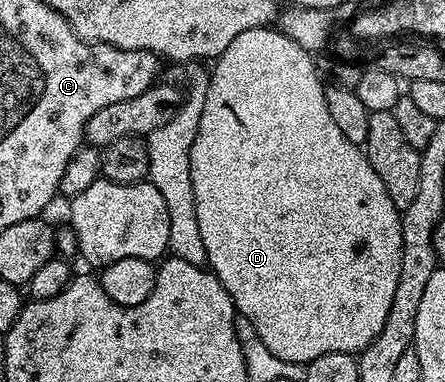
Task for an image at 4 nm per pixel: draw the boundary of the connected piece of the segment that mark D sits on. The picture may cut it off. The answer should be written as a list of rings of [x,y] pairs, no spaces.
[[[274,27],[243,31],[240,35],[236,35],[236,39],[232,39],[232,43],[228,43],[228,47],[224,47],[224,51],[213,62],[214,70],[209,70],[210,82],[204,99],[204,115],[200,115],[200,127],[196,131],[196,139],[192,143],[192,151],[190,152],[192,195],[196,199],[196,219],[200,222],[200,239],[204,239],[206,265],[210,272],[216,275],[216,279],[220,279],[220,283],[224,283],[224,291],[228,291],[237,316],[248,319],[248,323],[252,323],[252,327],[256,327],[256,335],[260,335],[264,347],[268,347],[268,351],[272,351],[272,355],[276,355],[288,363],[305,366],[316,359],[320,359],[320,355],[328,355],[329,353],[357,355],[368,347],[368,343],[372,343],[372,339],[376,335],[380,335],[380,331],[384,331],[384,319],[388,319],[392,299],[396,299],[396,283],[400,279],[400,255],[402,254],[402,219],[400,211],[392,203],[392,199],[388,199],[388,190],[384,188],[384,183],[380,183],[380,175],[376,175],[376,171],[372,171],[372,163],[368,163],[363,146],[344,139],[344,135],[336,127],[331,113],[328,112],[326,85],[320,76],[319,66],[317,64],[314,66],[314,61],[310,57],[313,57],[311,50],[300,47],[300,43],[288,39],[288,35],[284,35]]]

